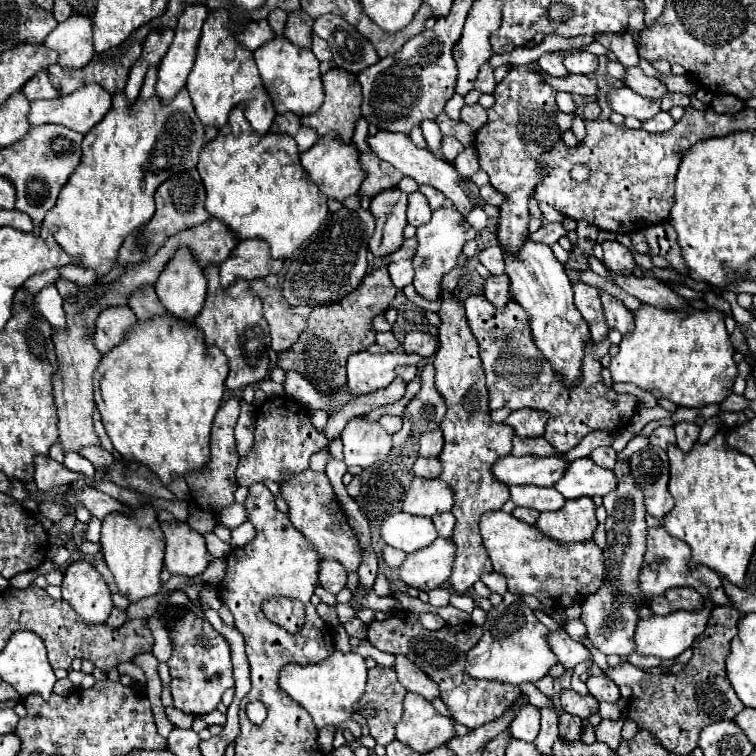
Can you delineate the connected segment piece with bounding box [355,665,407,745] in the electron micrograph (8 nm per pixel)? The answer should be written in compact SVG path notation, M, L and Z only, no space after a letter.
M381 665L369 669L367 689L359 699L359 703L355 705L355 711L361 713L361 709L367 709L367 707L375 711L375 717L367 717L367 727L373 739L385 737L385 739L375 739L377 745L387 745L389 741L395 739L395 725L399 723L403 713L405 693L407 691L397 681L397 675L393 669L387 669Z

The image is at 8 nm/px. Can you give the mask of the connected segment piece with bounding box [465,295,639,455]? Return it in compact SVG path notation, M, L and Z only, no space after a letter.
M469 295L465 299L465 311L469 327L479 341L491 409L507 407L511 411L517 411L531 407L547 411L551 417L543 437L555 447L559 455L565 455L591 431L619 431L630 424L629 420L638 411L637 398L629 393L615 393L603 383L601 377L601 357L611 347L609 337L599 343L587 341L581 365L581 379L577 385L567 387L563 385L563 381L559 381L559 373L537 349L529 325L529 315L521 305L517 305L517 301L509 301L505 309L495 309L483 295Z

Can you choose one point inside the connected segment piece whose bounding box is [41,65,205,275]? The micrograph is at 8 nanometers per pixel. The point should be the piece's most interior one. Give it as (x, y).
(125, 158)

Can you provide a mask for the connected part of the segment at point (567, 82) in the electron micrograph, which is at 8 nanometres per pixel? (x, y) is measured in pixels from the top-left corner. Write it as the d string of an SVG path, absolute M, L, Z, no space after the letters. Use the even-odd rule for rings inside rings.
M543 73L545 81L557 89L557 91L569 91L569 93L577 93L577 95L587 95L587 97L597 97L599 95L599 87L595 81L591 81L585 75L567 75L563 79L555 79L555 77L547 77Z

